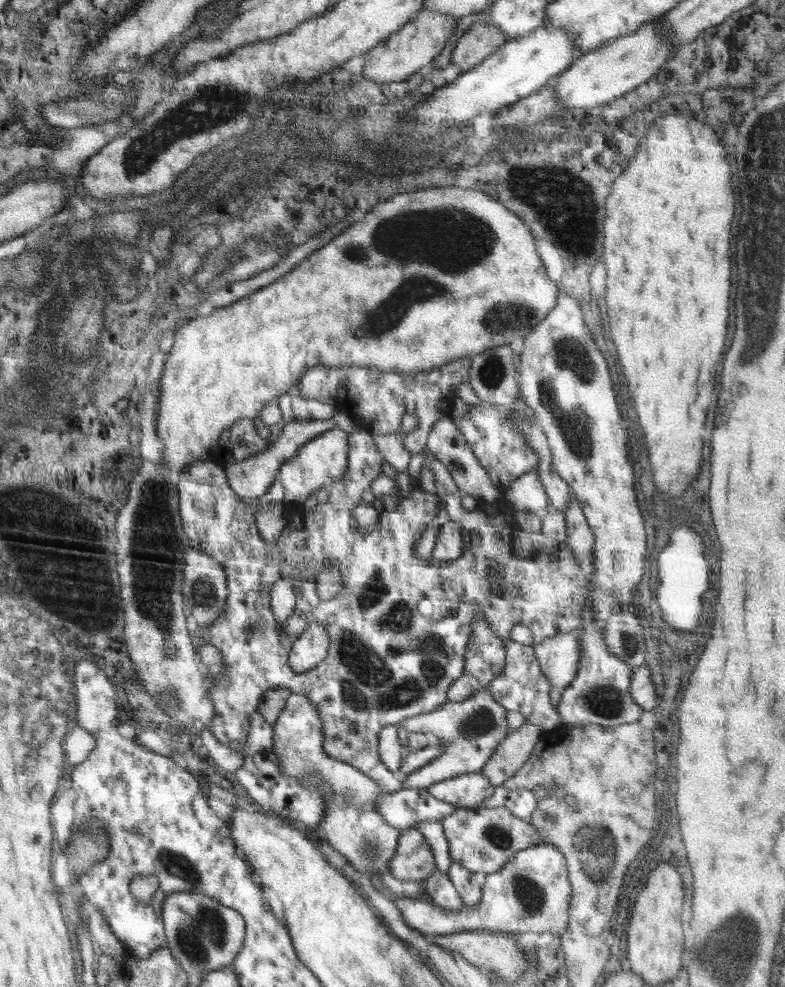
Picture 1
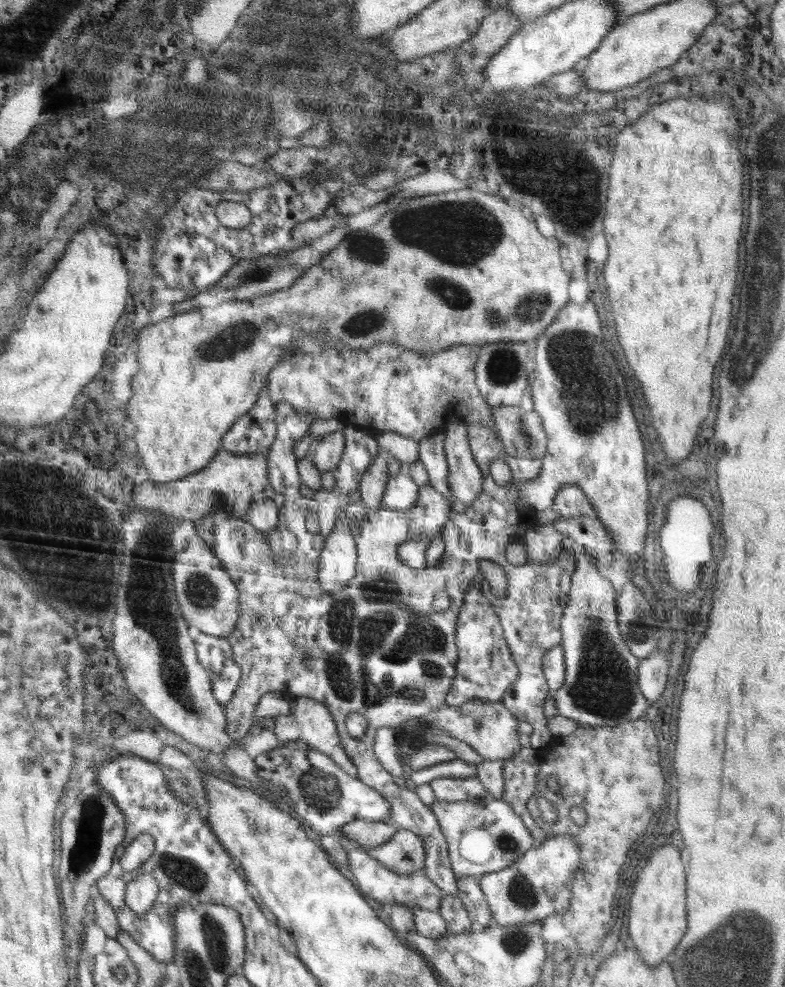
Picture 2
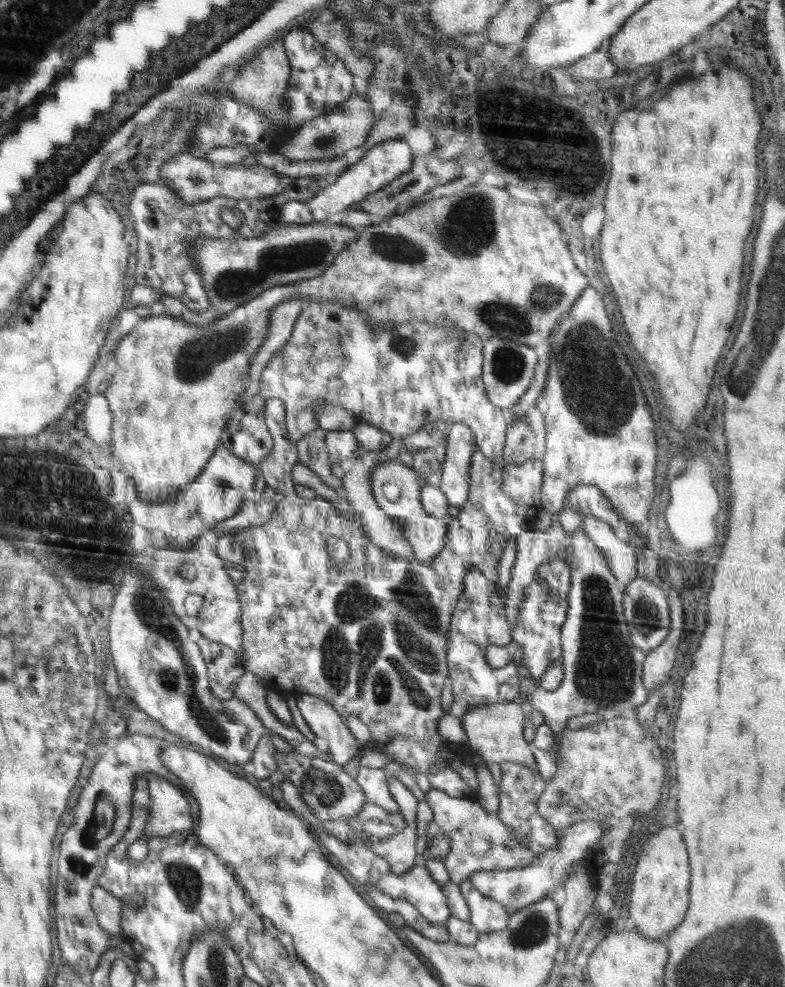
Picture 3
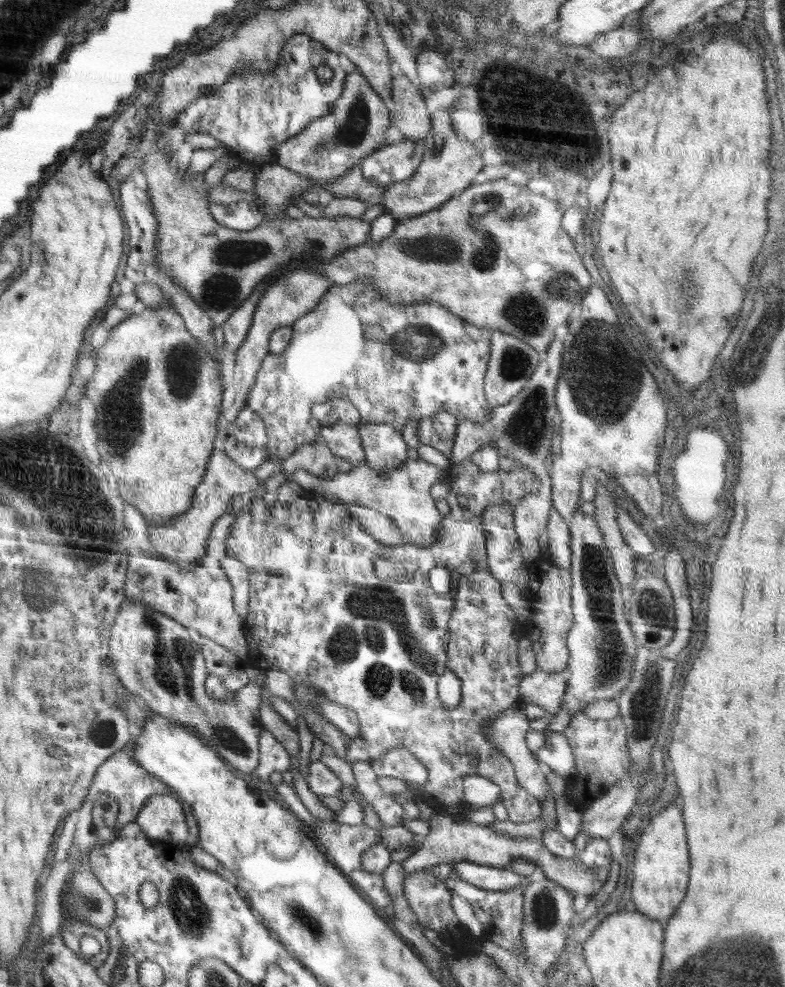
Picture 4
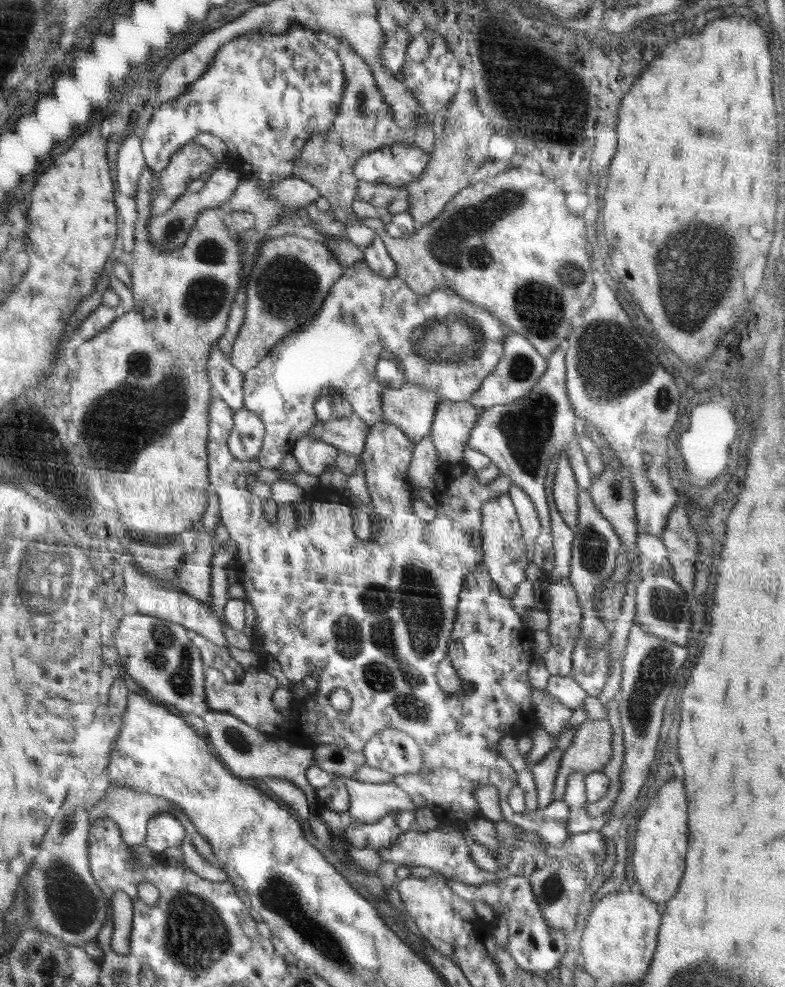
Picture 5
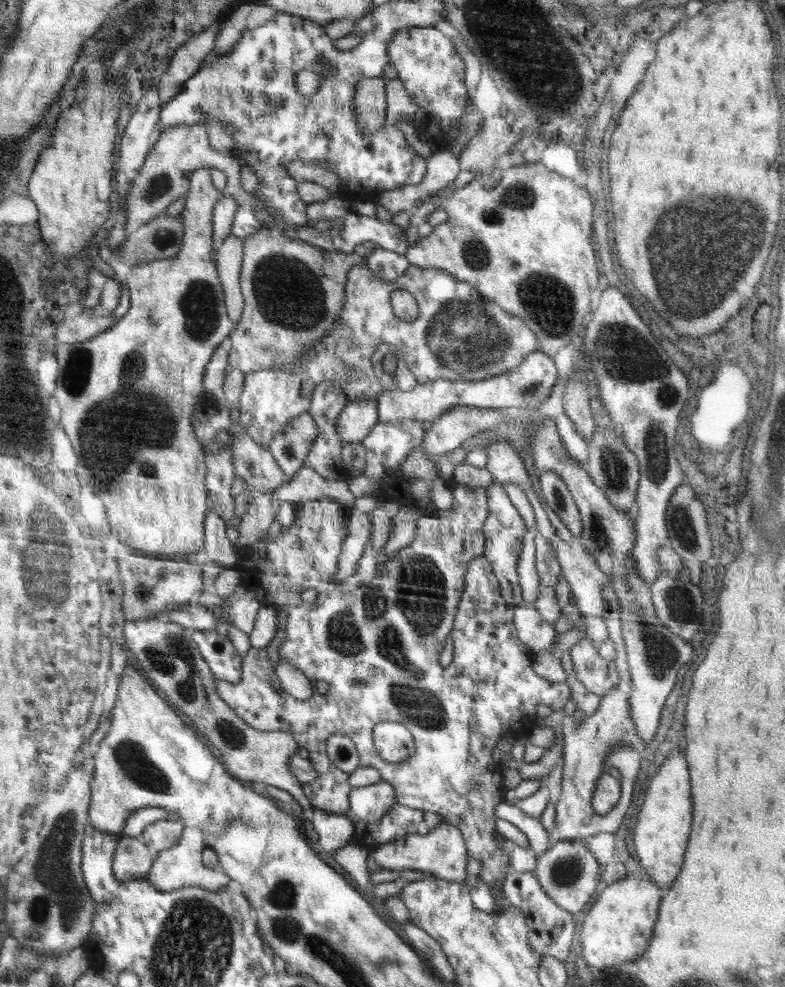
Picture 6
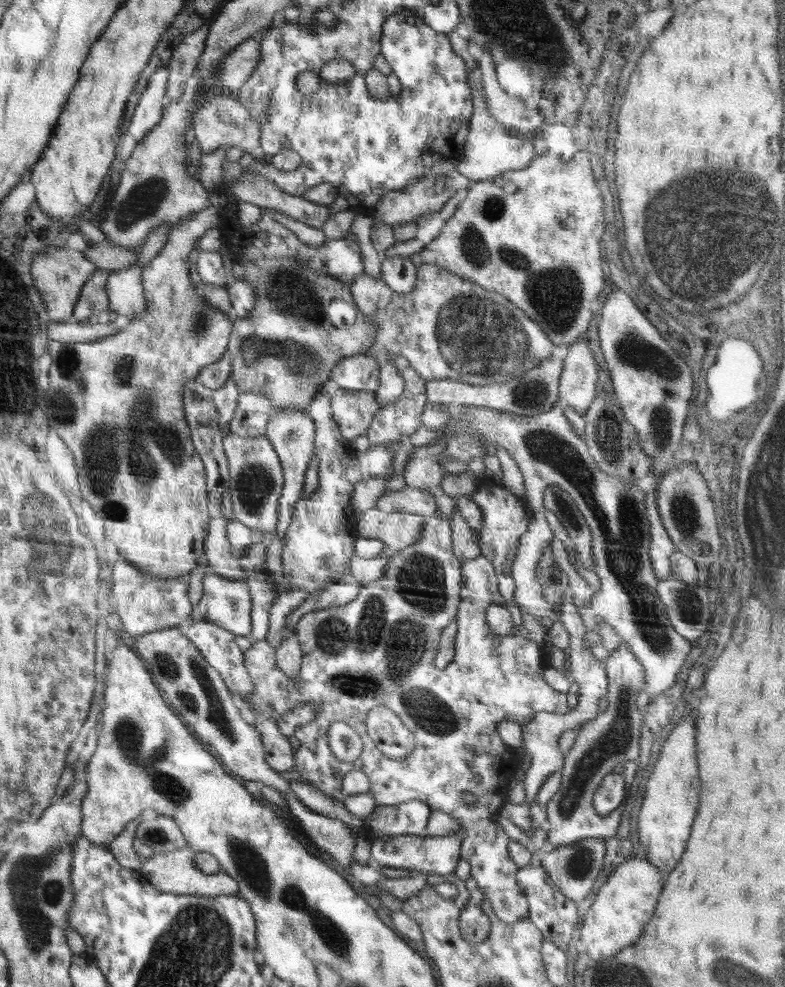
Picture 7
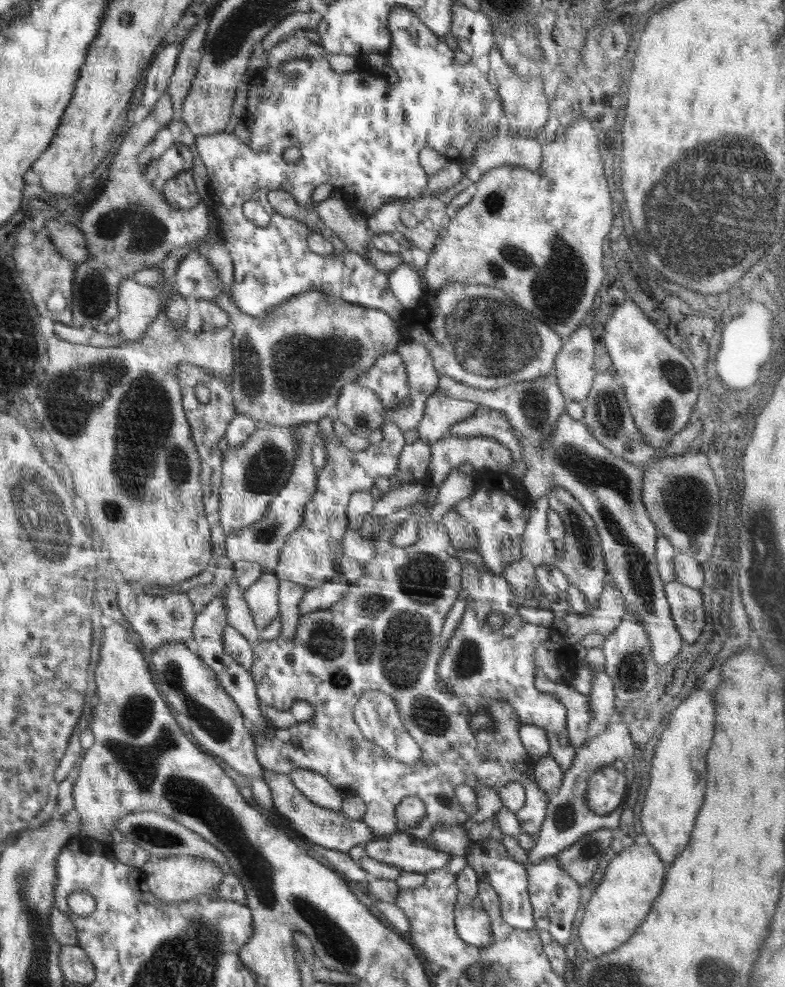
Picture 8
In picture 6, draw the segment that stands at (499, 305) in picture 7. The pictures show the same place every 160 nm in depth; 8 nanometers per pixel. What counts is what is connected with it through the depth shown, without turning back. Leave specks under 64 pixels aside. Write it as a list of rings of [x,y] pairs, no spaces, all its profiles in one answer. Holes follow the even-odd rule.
[[[358,264],[347,272],[344,290],[345,304],[333,330],[319,342],[315,342],[299,358],[299,364],[287,366],[286,369],[262,369],[258,372],[246,373],[244,376],[238,408],[240,411],[249,411],[252,414],[252,422],[246,425],[247,434],[266,449],[274,436],[282,432],[282,428],[290,422],[291,418],[302,412],[309,412],[313,390],[316,384],[322,381],[338,381],[350,401],[376,400],[384,391],[387,391],[377,379],[371,362],[372,353],[378,345],[388,343],[398,348],[418,383],[427,383],[436,379],[478,381],[494,378],[517,368],[527,354],[538,350],[538,341],[533,332],[523,324],[523,320],[508,314],[492,299],[487,299],[476,291],[470,283],[456,280],[447,271],[410,265],[395,281],[388,282],[375,277],[368,266]],[[395,289],[408,290],[417,300],[419,315],[414,322],[406,322],[394,315],[390,296]]]

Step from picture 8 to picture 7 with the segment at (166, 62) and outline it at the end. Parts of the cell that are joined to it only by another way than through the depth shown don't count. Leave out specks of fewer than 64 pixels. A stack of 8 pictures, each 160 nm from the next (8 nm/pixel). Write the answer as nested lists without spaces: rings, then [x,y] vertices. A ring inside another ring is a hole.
[[[167,66],[158,68],[152,74],[148,88],[144,90],[144,94],[136,106],[136,112],[130,118],[128,132],[132,134],[136,144],[148,134],[150,129],[157,127],[164,118],[163,102],[164,96],[168,95],[168,83],[169,68]]]

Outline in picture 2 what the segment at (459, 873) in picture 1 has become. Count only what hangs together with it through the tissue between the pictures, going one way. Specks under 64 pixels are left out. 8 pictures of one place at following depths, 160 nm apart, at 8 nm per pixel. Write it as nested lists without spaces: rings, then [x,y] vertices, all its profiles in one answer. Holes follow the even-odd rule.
[[[461,876],[457,879],[457,885],[456,895],[464,905],[472,924],[478,929],[488,927],[488,923],[492,921],[492,911],[481,889],[479,877]]]

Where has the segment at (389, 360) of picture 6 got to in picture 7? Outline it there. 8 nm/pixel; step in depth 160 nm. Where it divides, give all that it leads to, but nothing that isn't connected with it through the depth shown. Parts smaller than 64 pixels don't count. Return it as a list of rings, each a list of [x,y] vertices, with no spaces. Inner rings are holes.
[[[392,354],[391,360],[397,365],[405,387],[392,406],[379,406],[366,436],[370,448],[364,452],[349,449],[351,440],[342,436],[337,422],[333,418],[332,398],[328,397],[324,386],[309,404],[306,412],[315,424],[313,454],[319,462],[319,488],[310,496],[301,498],[294,505],[288,530],[283,537],[280,567],[284,580],[288,580],[292,590],[303,590],[315,595],[327,584],[344,579],[348,574],[348,563],[354,555],[356,534],[353,530],[355,511],[351,504],[354,486],[361,480],[370,480],[381,476],[392,476],[392,458],[400,448],[400,441],[407,439],[421,427],[421,416],[427,405],[426,385],[409,360]]]

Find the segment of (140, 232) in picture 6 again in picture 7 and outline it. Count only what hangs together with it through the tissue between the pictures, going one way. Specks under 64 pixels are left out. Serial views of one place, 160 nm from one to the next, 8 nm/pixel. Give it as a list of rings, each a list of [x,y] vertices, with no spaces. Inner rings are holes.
[[[106,240],[98,243],[88,243],[85,256],[97,265],[98,269],[114,272],[135,265],[140,250],[124,248]]]

